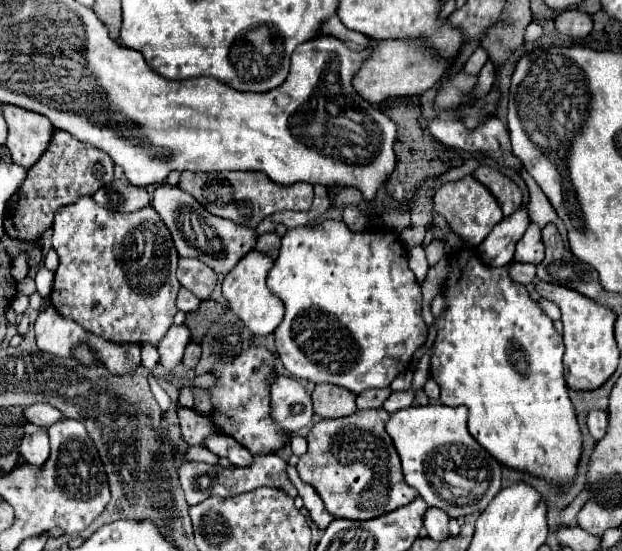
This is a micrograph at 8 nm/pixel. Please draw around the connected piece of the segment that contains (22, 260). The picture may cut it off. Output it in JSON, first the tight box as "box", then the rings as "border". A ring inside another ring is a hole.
{"box":[12,255,28,281],"border":[[[18,255],[18,257],[14,259],[14,263],[12,263],[12,277],[14,277],[16,281],[22,281],[22,279],[26,277],[26,273],[28,273],[26,255]]]}

